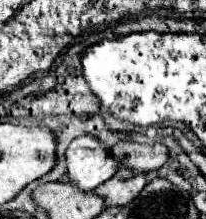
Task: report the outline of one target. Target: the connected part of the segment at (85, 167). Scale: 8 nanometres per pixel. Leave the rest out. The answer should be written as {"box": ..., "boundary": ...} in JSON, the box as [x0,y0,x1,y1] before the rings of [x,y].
{"box":[67,135,119,191],"boundary":[[[93,135],[77,137],[67,149],[67,177],[83,191],[97,189],[117,169],[119,163],[111,157],[109,147]]]}

